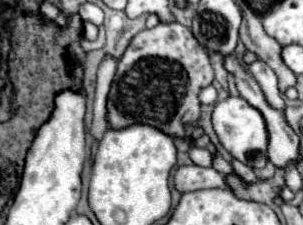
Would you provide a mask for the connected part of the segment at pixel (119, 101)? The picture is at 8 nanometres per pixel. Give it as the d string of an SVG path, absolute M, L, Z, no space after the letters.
M159 23L153 29L143 29L141 33L137 33L125 55L121 57L121 61L117 63L117 75L109 93L109 101L107 101L107 109L109 109L109 125L113 129L123 129L129 127L133 123L147 123L153 125L157 129L161 129L167 135L175 135L175 137L185 137L183 127L187 123L195 125L199 115L201 115L201 103L199 103L199 89L211 85L213 81L213 67L209 63L209 55L207 51L197 43L197 39L193 37L191 29L179 23Z

